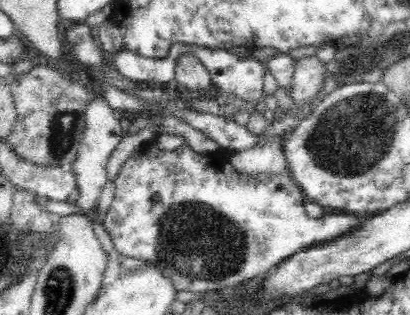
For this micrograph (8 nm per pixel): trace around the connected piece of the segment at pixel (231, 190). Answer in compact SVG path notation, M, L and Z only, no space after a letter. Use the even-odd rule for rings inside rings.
M158 135L142 144L119 167L118 176L113 180L115 184L115 195L106 213L103 226L105 226L105 230L110 235L112 242L114 242L114 248L116 250L120 251L122 255L128 255L130 258L145 259L146 262L156 263L162 270L162 273L170 278L174 287L177 288L177 292L186 291L208 294L208 290L220 290L220 288L230 288L230 286L232 288L238 288L242 283L261 280L276 265L288 257L292 257L293 254L309 248L310 245L326 244L334 239L338 240L342 236L348 236L348 234L352 234L352 230L356 232L362 226L363 220L356 215L328 213L327 211L321 218L308 217L308 215L304 214L304 208L302 208L302 192L300 192L300 186L293 181L290 174L269 174L268 171L260 172L259 174L242 173L232 163L218 163L218 158L213 158L211 154L199 154L187 145L174 151L160 150L158 145L156 145L157 138ZM154 194L159 198L158 202L155 203L152 201Z

